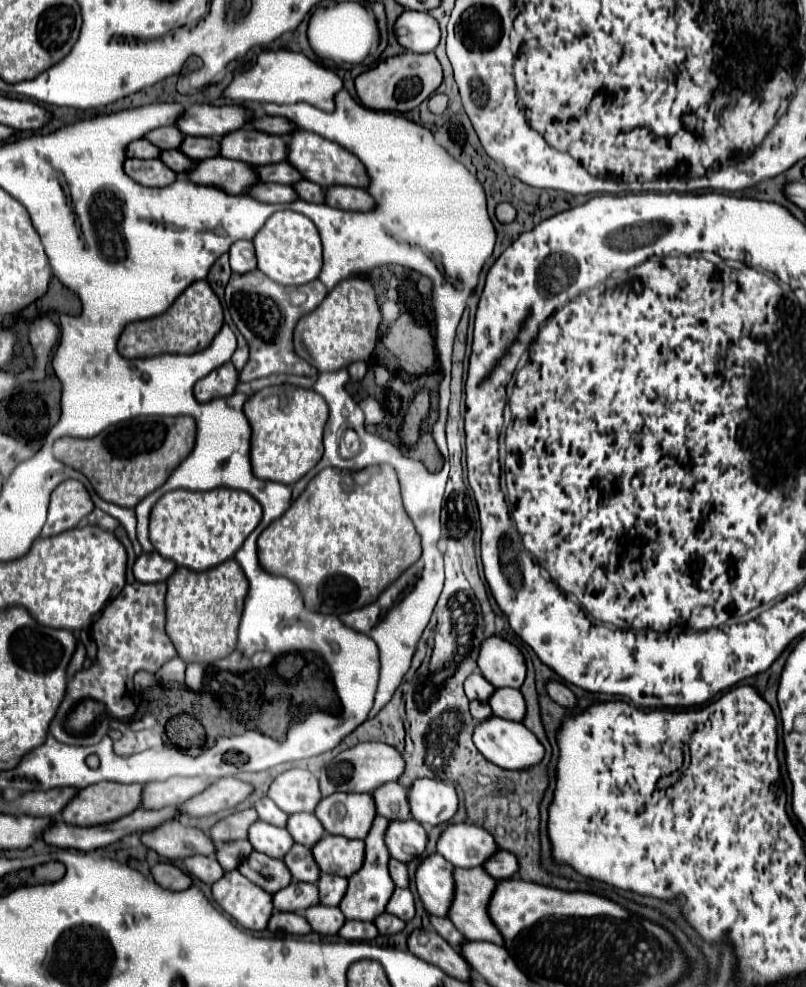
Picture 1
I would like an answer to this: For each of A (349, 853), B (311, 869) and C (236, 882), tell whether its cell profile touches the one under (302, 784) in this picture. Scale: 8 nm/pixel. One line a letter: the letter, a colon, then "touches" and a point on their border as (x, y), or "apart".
A: apart
B: apart
C: apart

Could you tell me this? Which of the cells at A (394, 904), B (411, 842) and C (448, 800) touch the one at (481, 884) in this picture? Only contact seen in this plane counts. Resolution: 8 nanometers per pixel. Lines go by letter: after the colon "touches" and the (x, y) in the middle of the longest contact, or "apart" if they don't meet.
A: apart
B: apart
C: apart

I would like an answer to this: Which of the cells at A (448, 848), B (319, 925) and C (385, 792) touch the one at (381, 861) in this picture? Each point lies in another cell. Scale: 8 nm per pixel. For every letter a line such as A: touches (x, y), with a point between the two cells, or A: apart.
A: apart
B: touches (342, 913)
C: touches (383, 816)

